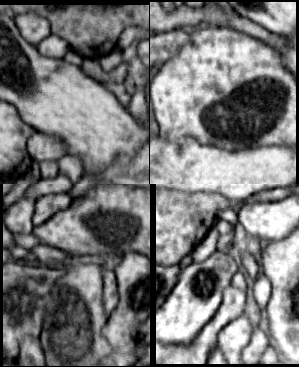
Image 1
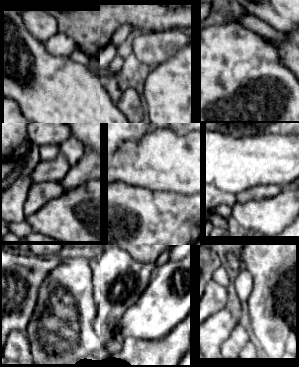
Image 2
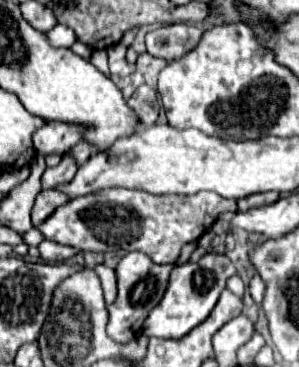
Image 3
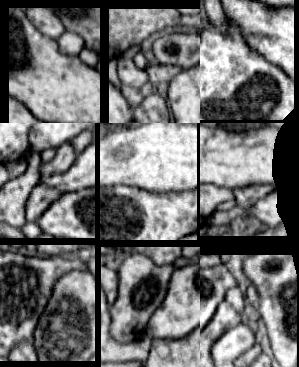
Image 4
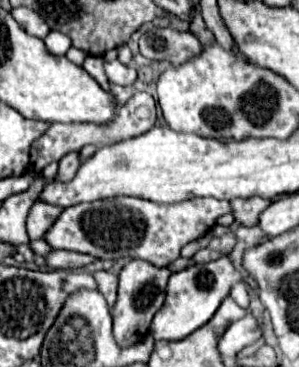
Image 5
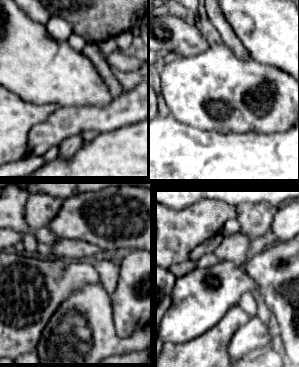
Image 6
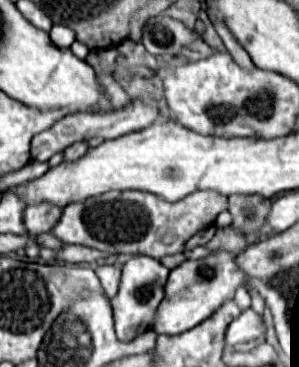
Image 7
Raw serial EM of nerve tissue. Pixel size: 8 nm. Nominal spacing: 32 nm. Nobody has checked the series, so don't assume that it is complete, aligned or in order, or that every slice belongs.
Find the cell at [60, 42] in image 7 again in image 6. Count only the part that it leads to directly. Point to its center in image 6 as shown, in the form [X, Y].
[58, 28]

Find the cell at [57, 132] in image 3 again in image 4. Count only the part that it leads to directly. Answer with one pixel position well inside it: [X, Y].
[51, 131]

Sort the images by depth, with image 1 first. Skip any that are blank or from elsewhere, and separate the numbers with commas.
1, 2, 3, 4, 5, 6, 7

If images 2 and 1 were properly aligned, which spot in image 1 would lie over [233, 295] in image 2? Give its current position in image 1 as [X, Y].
[252, 300]

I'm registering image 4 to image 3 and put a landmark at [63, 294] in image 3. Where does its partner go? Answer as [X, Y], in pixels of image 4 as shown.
[58, 287]

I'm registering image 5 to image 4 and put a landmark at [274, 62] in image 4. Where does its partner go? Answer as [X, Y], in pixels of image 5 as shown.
[275, 67]

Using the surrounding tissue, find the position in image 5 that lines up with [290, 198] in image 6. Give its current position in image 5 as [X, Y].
[281, 192]

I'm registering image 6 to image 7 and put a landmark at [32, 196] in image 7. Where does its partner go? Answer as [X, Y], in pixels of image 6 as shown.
[32, 191]

